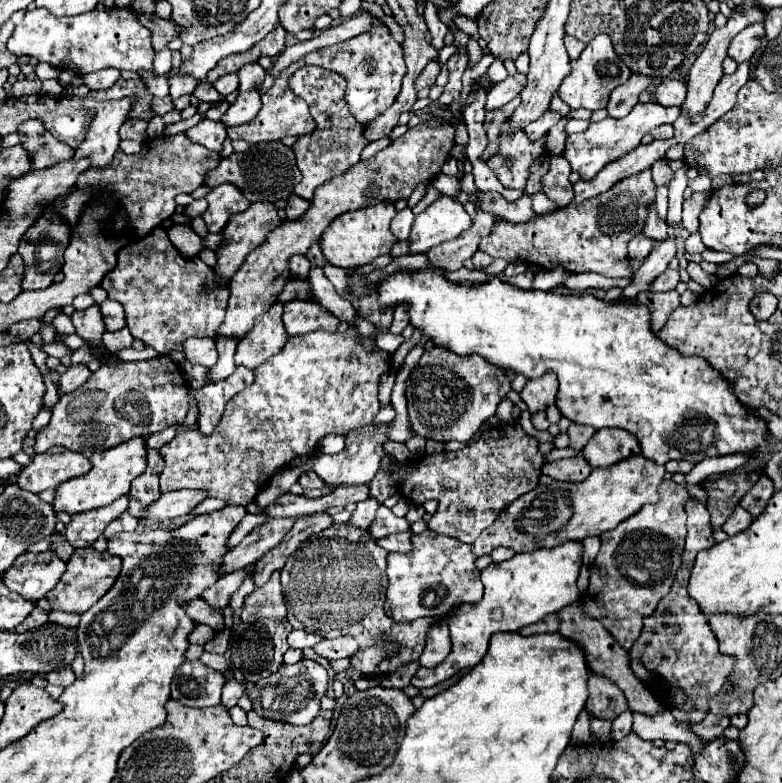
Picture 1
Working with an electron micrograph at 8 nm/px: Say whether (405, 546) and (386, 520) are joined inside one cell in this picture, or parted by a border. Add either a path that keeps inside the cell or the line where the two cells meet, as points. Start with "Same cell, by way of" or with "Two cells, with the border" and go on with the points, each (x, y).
Two cells, with the border (375, 540), (390, 536), (391, 534), (400, 534), (403, 532), (410, 531)

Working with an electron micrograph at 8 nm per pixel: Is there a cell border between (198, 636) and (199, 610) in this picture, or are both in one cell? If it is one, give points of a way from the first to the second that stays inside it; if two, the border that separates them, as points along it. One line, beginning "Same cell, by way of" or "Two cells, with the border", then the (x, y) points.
Two cells, with the border (196, 623), (206, 624), (207, 626), (210, 626), (213, 630), (216, 631)

